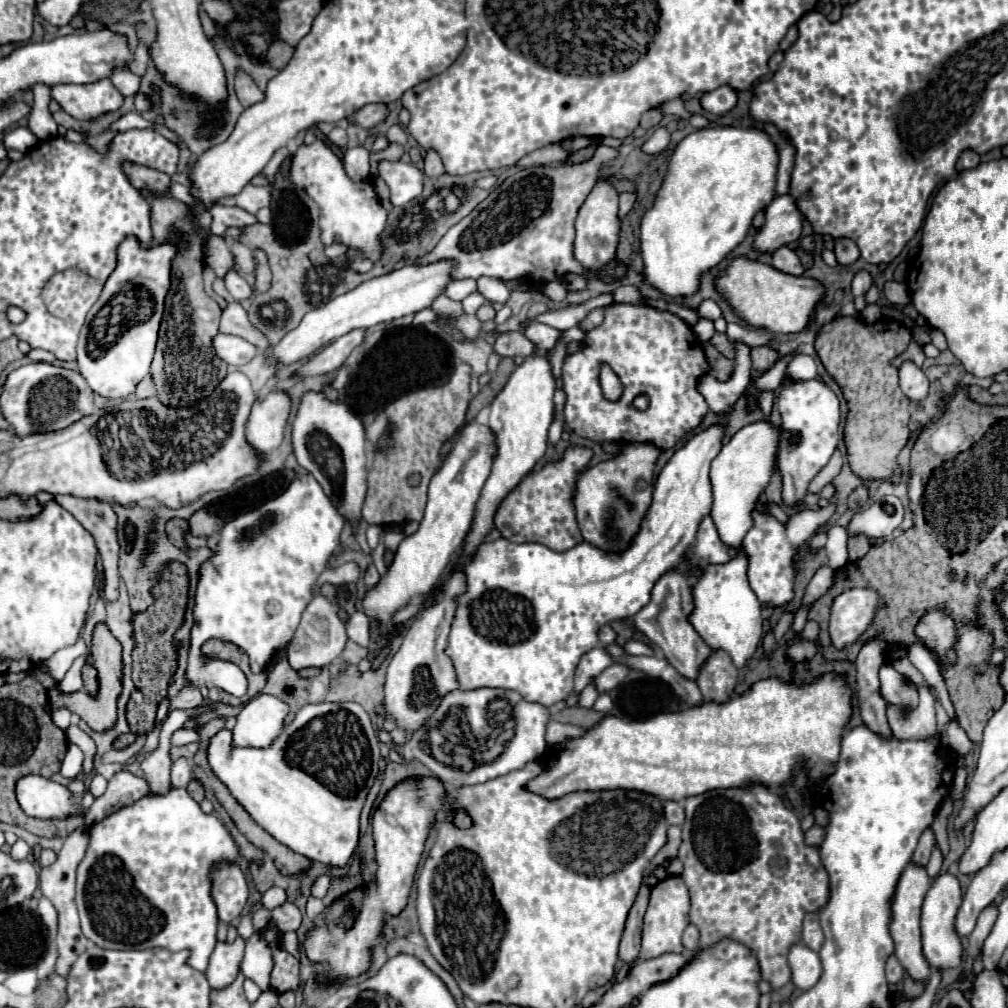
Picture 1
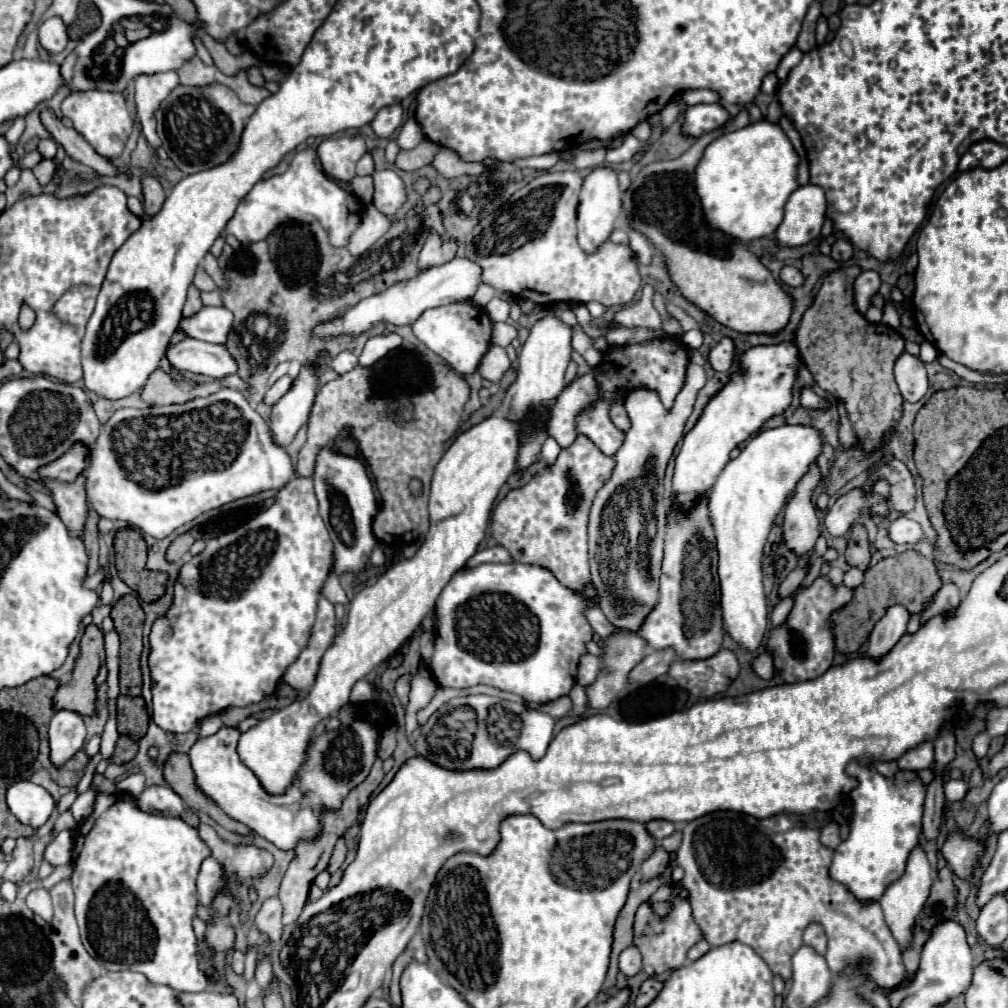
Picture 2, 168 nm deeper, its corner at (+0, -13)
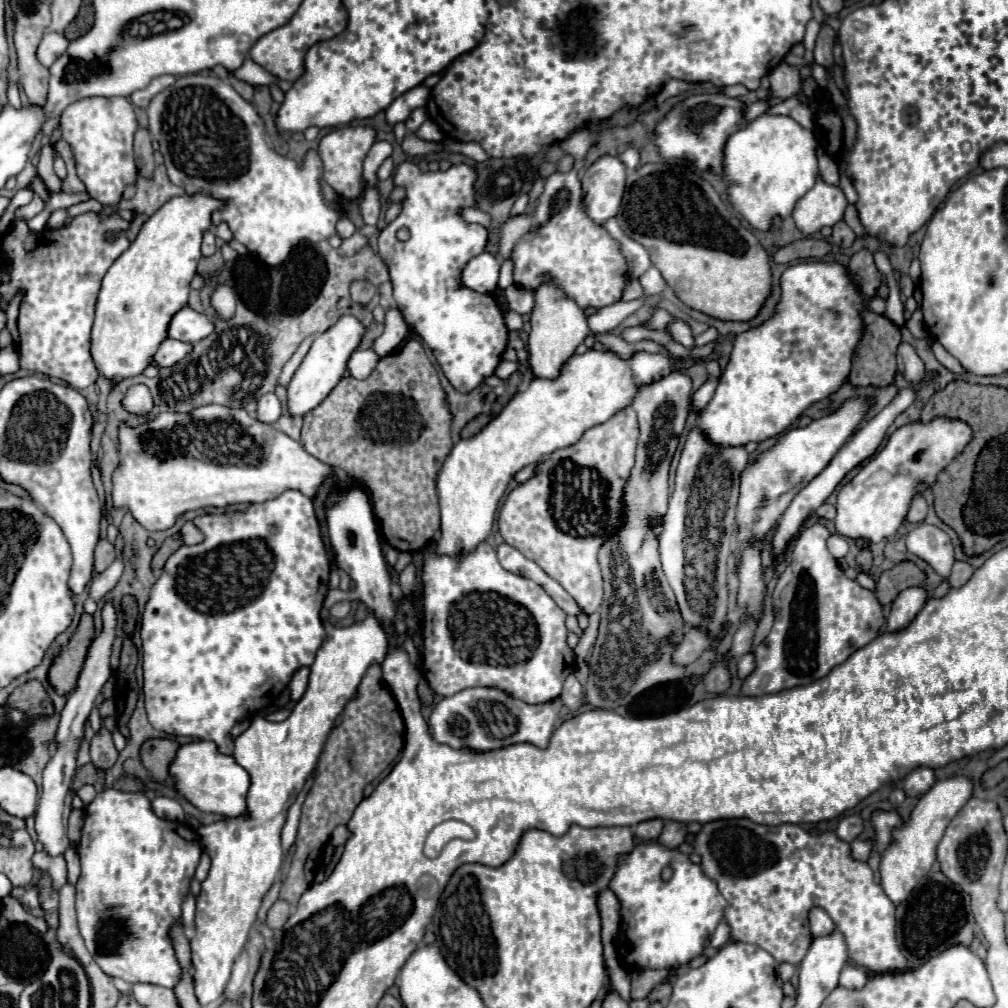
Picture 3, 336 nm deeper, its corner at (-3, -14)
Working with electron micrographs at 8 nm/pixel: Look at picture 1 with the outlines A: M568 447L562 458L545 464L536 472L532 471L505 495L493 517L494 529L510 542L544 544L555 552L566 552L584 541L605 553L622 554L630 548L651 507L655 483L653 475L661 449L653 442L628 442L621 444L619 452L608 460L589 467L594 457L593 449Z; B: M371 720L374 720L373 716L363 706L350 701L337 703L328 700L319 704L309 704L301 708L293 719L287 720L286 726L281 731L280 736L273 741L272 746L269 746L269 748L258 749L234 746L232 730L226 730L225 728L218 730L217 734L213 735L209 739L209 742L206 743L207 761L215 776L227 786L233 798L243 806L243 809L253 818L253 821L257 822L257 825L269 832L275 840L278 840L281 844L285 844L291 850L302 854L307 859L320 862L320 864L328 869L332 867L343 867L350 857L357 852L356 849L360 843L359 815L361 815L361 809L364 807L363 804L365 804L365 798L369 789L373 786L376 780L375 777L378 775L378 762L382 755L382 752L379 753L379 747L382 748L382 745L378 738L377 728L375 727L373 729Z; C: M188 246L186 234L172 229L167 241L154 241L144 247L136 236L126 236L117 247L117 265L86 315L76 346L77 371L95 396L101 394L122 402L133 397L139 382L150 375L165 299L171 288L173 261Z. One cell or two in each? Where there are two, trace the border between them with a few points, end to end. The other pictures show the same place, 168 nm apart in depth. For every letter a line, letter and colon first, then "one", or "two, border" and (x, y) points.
A: two, border (588, 467), (578, 476), (573, 489), (575, 517), (583, 540)
B: one
C: one

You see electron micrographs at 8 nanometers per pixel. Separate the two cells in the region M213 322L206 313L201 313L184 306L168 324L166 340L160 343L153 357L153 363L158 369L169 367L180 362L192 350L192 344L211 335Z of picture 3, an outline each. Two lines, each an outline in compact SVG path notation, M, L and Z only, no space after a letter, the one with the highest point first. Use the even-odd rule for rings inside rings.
M184 306L168 324L167 337L190 343L190 345L203 340L211 335L214 330L213 322L209 320L206 313L201 313Z
M166 337L166 340L160 343L160 347L153 357L153 363L158 369L172 366L180 362L191 350L190 343Z

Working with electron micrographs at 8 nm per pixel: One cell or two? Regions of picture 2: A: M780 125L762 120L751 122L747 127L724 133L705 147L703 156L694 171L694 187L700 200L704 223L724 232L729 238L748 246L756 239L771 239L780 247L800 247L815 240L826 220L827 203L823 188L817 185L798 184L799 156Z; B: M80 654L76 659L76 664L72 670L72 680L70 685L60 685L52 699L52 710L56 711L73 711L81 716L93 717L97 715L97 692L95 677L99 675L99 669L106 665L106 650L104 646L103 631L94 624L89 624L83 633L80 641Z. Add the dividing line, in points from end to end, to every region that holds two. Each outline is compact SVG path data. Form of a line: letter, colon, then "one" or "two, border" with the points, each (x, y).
A: two, border (799, 187), (786, 200), (782, 219), (774, 230), (772, 238)
B: one

